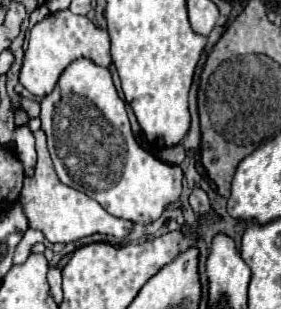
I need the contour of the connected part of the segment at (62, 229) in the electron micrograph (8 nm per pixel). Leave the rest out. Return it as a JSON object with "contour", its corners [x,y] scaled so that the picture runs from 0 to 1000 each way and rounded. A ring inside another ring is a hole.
{"contour":[[[132,421],[117,440],[125,440],[139,518],[132,518],[117,576],[89,576],[89,595],[75,615],[75,654],[89,673],[89,699],[103,712],[103,731],[125,744],[146,744],[160,757],[160,770],[189,790],[274,783],[274,777],[324,764],[324,757],[395,757],[416,770],[445,770],[466,751],[473,718],[381,693],[367,680],[367,667],[345,660],[331,641],[310,641],[295,621],[274,621],[267,608],[217,595],[196,550],[189,550],[181,511],[174,511],[174,485],[160,466],[160,427]]]}

